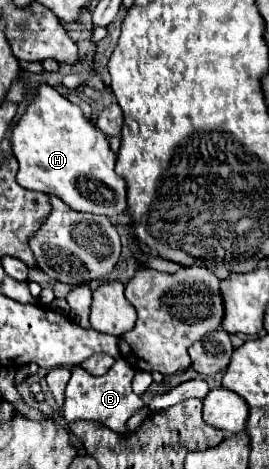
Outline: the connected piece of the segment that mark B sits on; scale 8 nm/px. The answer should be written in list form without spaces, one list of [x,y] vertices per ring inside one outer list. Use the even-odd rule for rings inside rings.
[[[116,359],[116,363],[100,377],[90,375],[82,367],[72,367],[70,373],[72,373],[72,377],[66,385],[66,397],[64,397],[64,407],[62,407],[64,419],[68,423],[72,423],[72,421],[100,421],[102,425],[110,427],[112,431],[124,433],[126,421],[144,407],[142,397],[138,397],[132,391],[134,369],[124,359]]]

